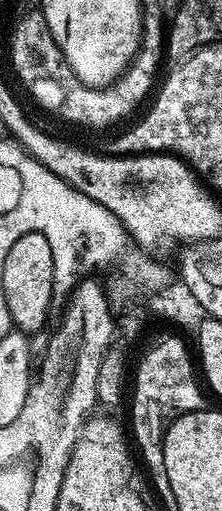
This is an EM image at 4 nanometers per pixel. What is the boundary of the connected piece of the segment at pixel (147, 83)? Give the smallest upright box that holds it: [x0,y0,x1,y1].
[53,20,164,128]

